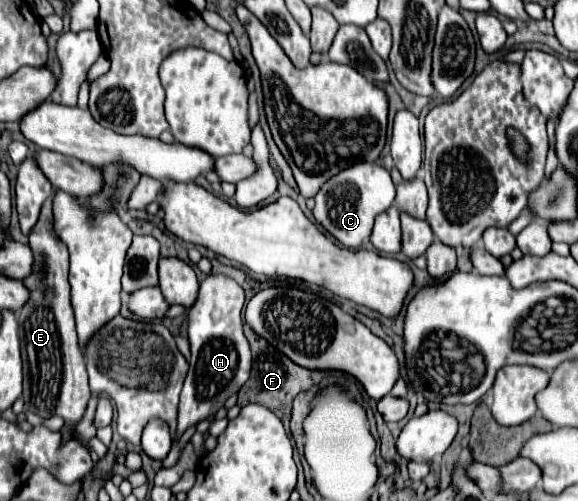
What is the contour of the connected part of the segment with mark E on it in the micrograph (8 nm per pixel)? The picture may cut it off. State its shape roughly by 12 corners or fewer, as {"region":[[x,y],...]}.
{"region":[[52,197],[28,239],[16,313],[24,405],[82,419],[88,373]]}

